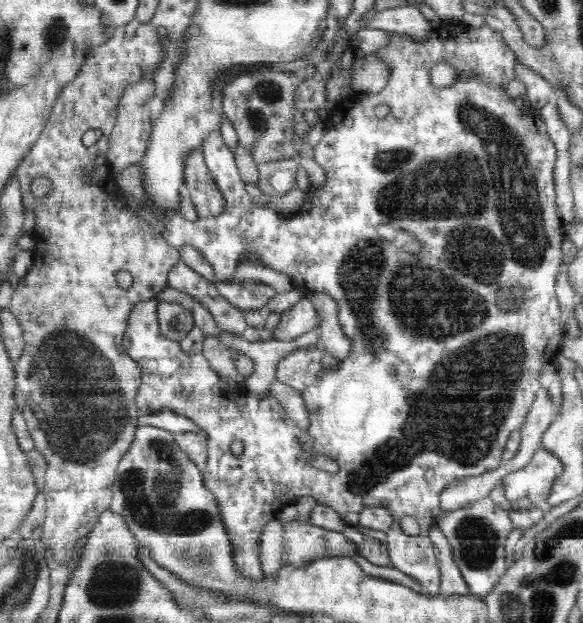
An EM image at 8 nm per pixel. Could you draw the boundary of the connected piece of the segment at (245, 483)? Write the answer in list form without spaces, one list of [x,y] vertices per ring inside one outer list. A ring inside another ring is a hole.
[[[439,18],[437,28],[434,28],[428,34],[428,37],[426,39],[421,39],[420,41],[413,39],[413,37],[410,37],[405,33],[398,32],[390,33],[390,41],[387,48],[379,50],[377,55],[381,57],[382,60],[385,61],[385,63],[387,63],[387,65],[389,65],[389,68],[391,69],[391,74],[389,74],[389,80],[386,83],[385,88],[380,93],[377,94],[355,91],[350,95],[347,94],[344,95],[341,98],[341,100],[339,100],[335,104],[335,106],[333,106],[329,119],[323,124],[320,124],[317,130],[319,133],[323,135],[323,139],[313,149],[313,157],[315,159],[315,162],[319,164],[319,166],[323,167],[326,177],[324,183],[314,190],[315,196],[313,197],[312,209],[307,210],[305,214],[297,214],[297,216],[294,216],[294,213],[282,214],[275,211],[271,212],[269,209],[263,208],[262,206],[258,205],[257,201],[251,198],[247,194],[247,191],[245,191],[246,182],[243,182],[243,179],[241,178],[241,176],[239,176],[240,172],[236,165],[234,153],[227,148],[227,145],[225,145],[225,141],[223,141],[223,134],[221,134],[219,130],[215,130],[215,132],[211,132],[210,138],[202,145],[201,149],[202,152],[204,153],[204,161],[207,163],[207,166],[209,167],[210,174],[214,177],[214,181],[215,184],[217,185],[217,188],[219,189],[219,191],[221,191],[221,195],[223,195],[223,198],[225,198],[225,212],[223,212],[223,214],[219,214],[219,216],[213,216],[213,218],[198,217],[198,219],[195,220],[195,222],[190,223],[183,215],[179,213],[179,211],[167,210],[167,212],[163,214],[163,220],[161,220],[161,223],[163,223],[163,227],[165,227],[165,230],[163,230],[164,239],[178,251],[181,250],[183,246],[192,246],[192,248],[203,254],[204,257],[207,259],[207,262],[211,264],[213,275],[215,275],[215,279],[217,279],[218,281],[233,280],[233,274],[236,271],[238,264],[247,257],[255,257],[255,261],[259,259],[261,263],[275,269],[276,271],[282,272],[283,274],[288,274],[293,279],[295,286],[297,286],[298,288],[302,288],[304,289],[304,291],[310,292],[324,291],[325,293],[329,294],[331,298],[335,299],[336,303],[338,304],[338,320],[341,323],[341,328],[343,329],[343,332],[347,334],[347,337],[351,340],[352,343],[352,348],[349,357],[345,358],[345,360],[343,361],[340,361],[339,364],[335,367],[327,367],[325,364],[321,363],[323,360],[323,356],[326,354],[325,348],[321,346],[320,343],[311,344],[309,347],[303,349],[303,351],[296,349],[293,353],[290,353],[286,358],[283,358],[283,360],[279,362],[279,365],[277,366],[276,369],[277,381],[283,384],[287,384],[291,386],[291,388],[298,390],[299,393],[301,393],[301,397],[303,397],[304,400],[306,401],[306,406],[310,417],[309,421],[311,421],[311,424],[309,424],[309,428],[307,428],[306,431],[302,431],[291,419],[289,419],[289,417],[287,417],[287,413],[285,413],[283,405],[281,405],[281,403],[279,403],[279,401],[277,401],[273,395],[271,394],[264,395],[256,399],[247,397],[246,390],[243,389],[243,384],[238,385],[229,384],[226,378],[222,378],[219,374],[217,374],[217,372],[211,369],[209,361],[207,361],[205,357],[203,357],[203,354],[197,353],[194,355],[188,355],[184,353],[183,350],[181,349],[180,342],[170,340],[169,338],[163,336],[160,333],[160,328],[158,325],[157,302],[151,300],[147,300],[147,302],[141,301],[139,302],[139,304],[134,306],[133,310],[130,312],[130,318],[127,324],[125,337],[123,338],[123,347],[129,357],[139,362],[139,369],[141,369],[142,381],[140,382],[136,396],[136,404],[138,405],[138,410],[140,411],[140,413],[149,414],[153,412],[161,412],[161,410],[166,409],[171,412],[175,412],[176,414],[187,416],[187,418],[190,418],[195,424],[197,424],[197,426],[199,426],[200,430],[203,430],[203,432],[205,433],[205,437],[207,439],[208,444],[208,455],[207,462],[204,468],[205,470],[202,471],[203,483],[215,495],[219,507],[220,517],[223,526],[226,528],[226,533],[227,536],[229,537],[232,546],[233,560],[235,563],[235,568],[236,570],[238,570],[238,574],[242,574],[242,576],[244,576],[244,578],[248,578],[248,580],[254,580],[254,582],[259,582],[259,580],[263,578],[261,563],[259,560],[260,553],[259,541],[263,527],[267,526],[267,523],[269,521],[277,518],[277,514],[279,513],[281,508],[283,508],[283,506],[290,503],[294,503],[295,499],[301,498],[301,496],[313,496],[313,498],[315,498],[315,500],[317,500],[318,503],[324,504],[325,506],[330,506],[333,510],[335,510],[335,512],[339,514],[339,516],[344,520],[345,523],[355,526],[358,525],[360,519],[359,514],[361,514],[361,511],[364,508],[369,508],[371,506],[382,506],[383,508],[389,510],[389,512],[391,512],[392,514],[392,524],[391,528],[389,528],[387,532],[388,535],[385,545],[388,551],[388,556],[390,557],[391,566],[398,568],[399,570],[402,570],[405,574],[408,574],[409,576],[415,578],[415,580],[419,581],[423,585],[423,587],[427,589],[427,592],[429,594],[437,595],[440,592],[441,584],[440,570],[436,559],[436,552],[434,546],[432,545],[431,539],[428,537],[428,532],[429,530],[431,530],[431,527],[433,526],[438,527],[437,517],[442,513],[440,506],[441,499],[439,499],[439,494],[441,494],[441,492],[443,492],[445,488],[449,486],[454,486],[456,482],[459,481],[460,479],[468,477],[479,477],[481,474],[490,472],[494,468],[497,468],[499,466],[499,463],[502,461],[502,452],[504,451],[504,446],[506,445],[508,438],[511,436],[511,434],[515,432],[515,430],[520,429],[521,426],[523,426],[523,423],[527,419],[531,406],[536,401],[536,395],[538,394],[538,391],[543,389],[543,386],[541,386],[540,384],[541,377],[540,371],[542,370],[541,367],[543,367],[549,362],[553,362],[554,356],[559,352],[559,347],[561,346],[562,339],[565,337],[563,324],[561,324],[560,304],[558,298],[556,297],[555,292],[556,278],[557,273],[559,272],[559,267],[565,264],[565,262],[563,262],[564,254],[562,252],[562,242],[563,239],[566,238],[566,236],[564,225],[562,224],[562,221],[558,218],[558,212],[556,209],[556,192],[554,189],[554,166],[556,163],[556,148],[555,145],[551,143],[551,138],[549,137],[549,133],[547,132],[546,124],[540,117],[539,109],[532,108],[522,101],[516,101],[512,99],[505,90],[505,84],[517,78],[517,74],[514,71],[515,68],[513,67],[513,65],[515,64],[516,54],[513,52],[513,50],[511,50],[511,47],[503,40],[502,34],[500,32],[493,30],[493,28],[491,28],[487,24],[480,26],[479,28],[475,28],[468,27],[460,20],[457,21],[454,18],[453,20],[449,20],[449,18]],[[439,62],[444,62],[447,66],[452,66],[456,70],[456,79],[455,82],[453,82],[453,84],[450,84],[449,86],[442,86],[441,88],[439,88],[438,86],[435,86],[431,82],[430,79],[431,68],[433,68],[435,64],[439,64]],[[379,104],[381,106],[383,106],[383,104],[385,106],[389,106],[389,114],[387,114],[385,118],[377,118],[377,114],[375,114],[375,108],[377,108],[377,105]],[[379,224],[390,224],[393,228],[398,229],[398,233],[396,236],[397,242],[401,242],[401,246],[404,246],[403,247],[404,251],[397,250],[397,248],[383,248],[383,246],[387,246],[389,242],[385,242],[385,239],[381,239],[381,237],[379,237],[379,234],[377,233],[377,226],[379,226]],[[233,442],[243,443],[244,449],[238,457],[235,457],[230,451],[230,446],[231,444],[233,444]],[[320,454],[323,454],[323,456],[328,456],[328,458],[332,458],[333,460],[335,460],[335,462],[337,462],[337,464],[339,465],[339,472],[335,474],[324,472],[324,470],[313,468],[308,464],[309,458],[311,456]],[[405,516],[413,516],[413,518],[417,520],[417,524],[419,524],[421,532],[419,535],[411,536],[401,531],[401,526],[399,524],[401,524],[401,520],[403,520]]]

